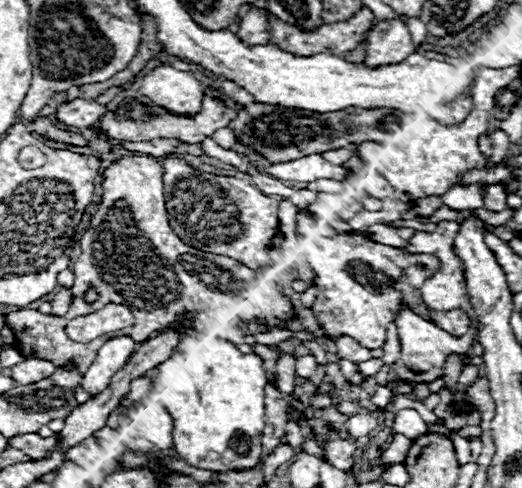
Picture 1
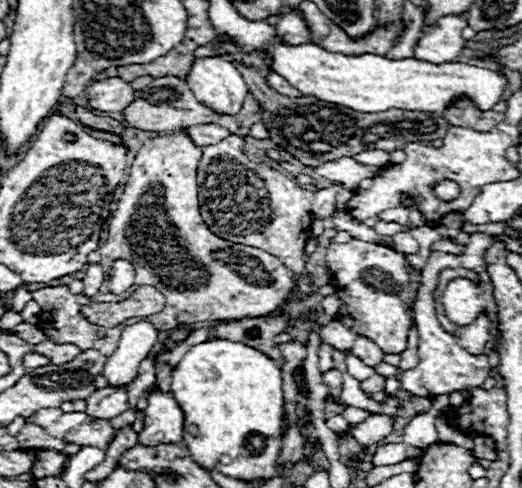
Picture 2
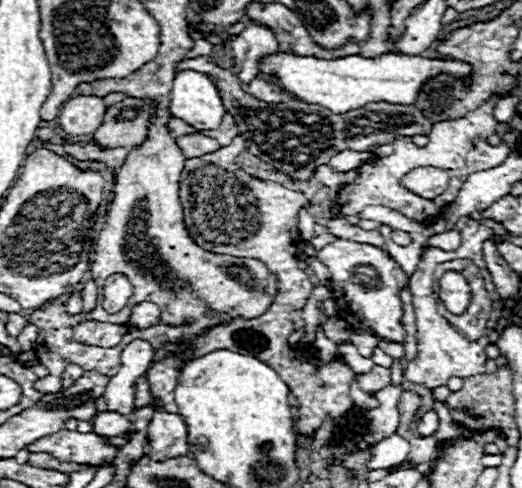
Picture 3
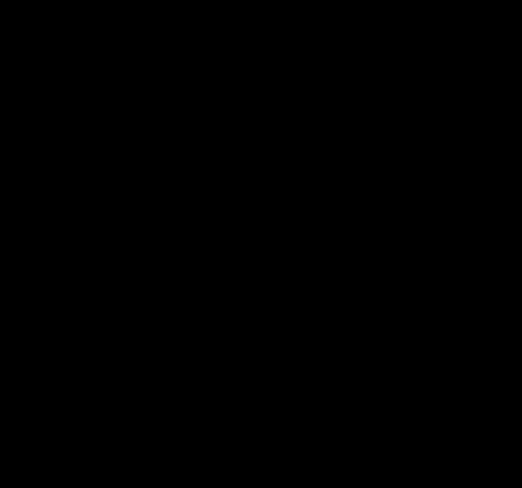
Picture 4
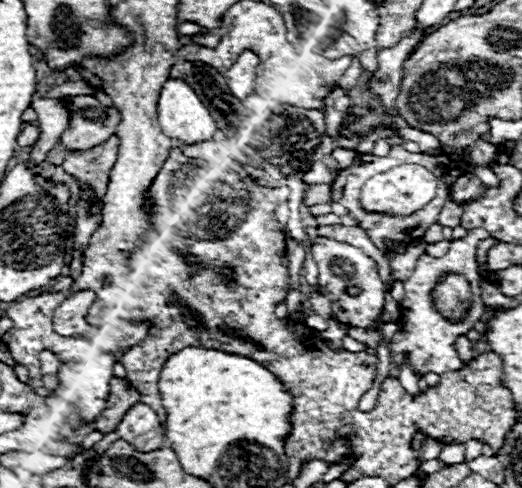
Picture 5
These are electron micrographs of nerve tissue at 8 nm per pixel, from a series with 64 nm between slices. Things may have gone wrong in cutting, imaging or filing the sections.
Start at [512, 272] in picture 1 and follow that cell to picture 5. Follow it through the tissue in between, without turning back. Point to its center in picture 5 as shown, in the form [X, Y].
[502, 255]

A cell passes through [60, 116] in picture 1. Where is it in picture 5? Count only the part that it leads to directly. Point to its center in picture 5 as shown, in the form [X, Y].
[53, 118]

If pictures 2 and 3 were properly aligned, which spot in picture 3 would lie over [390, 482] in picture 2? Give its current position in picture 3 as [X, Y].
[401, 477]

